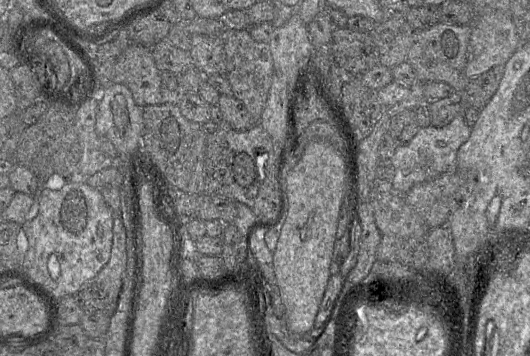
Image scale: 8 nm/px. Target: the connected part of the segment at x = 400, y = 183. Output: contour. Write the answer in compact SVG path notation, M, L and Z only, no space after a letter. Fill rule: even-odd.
M461 112L453 120L443 127L430 125L418 130L413 139L406 145L398 145L390 159L395 174L392 183L392 191L405 194L414 185L430 181L447 172L457 170L457 151L467 141L471 128L466 124L464 113Z

